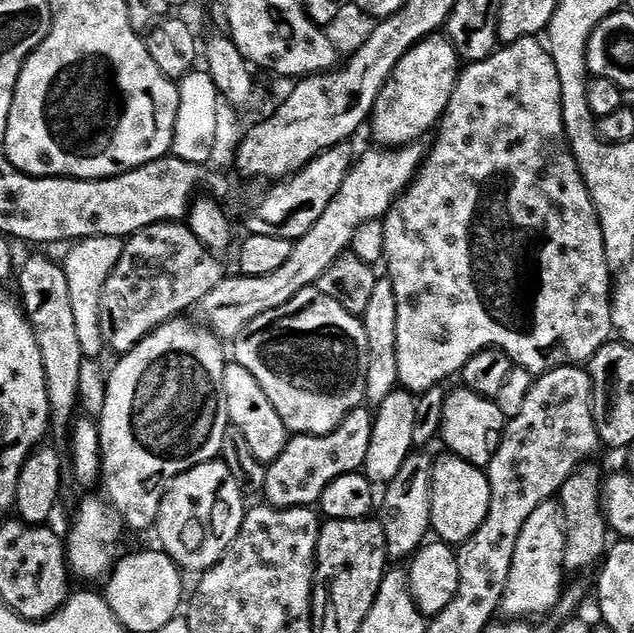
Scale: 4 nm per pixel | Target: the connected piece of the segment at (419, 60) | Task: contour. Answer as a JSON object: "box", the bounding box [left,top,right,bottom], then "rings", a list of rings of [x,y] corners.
{"box":[370,39,462,147],"rings":[[[447,39],[421,41],[392,69],[370,110],[372,133],[384,147],[403,147],[419,142],[423,133],[431,134],[450,101],[450,95],[462,72],[460,56]]]}

